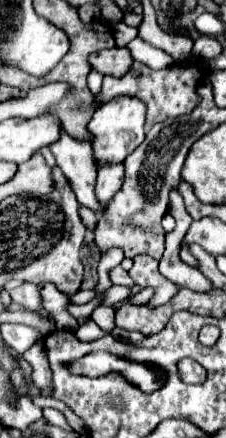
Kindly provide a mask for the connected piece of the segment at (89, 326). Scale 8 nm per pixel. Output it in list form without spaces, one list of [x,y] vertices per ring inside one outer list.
[[[92,320],[80,324],[80,328],[76,330],[76,336],[78,336],[80,340],[86,340],[86,342],[96,340],[96,338],[100,338],[100,336],[104,336],[104,334],[106,334],[106,332],[100,330],[100,328],[96,326],[96,322],[92,322]]]

